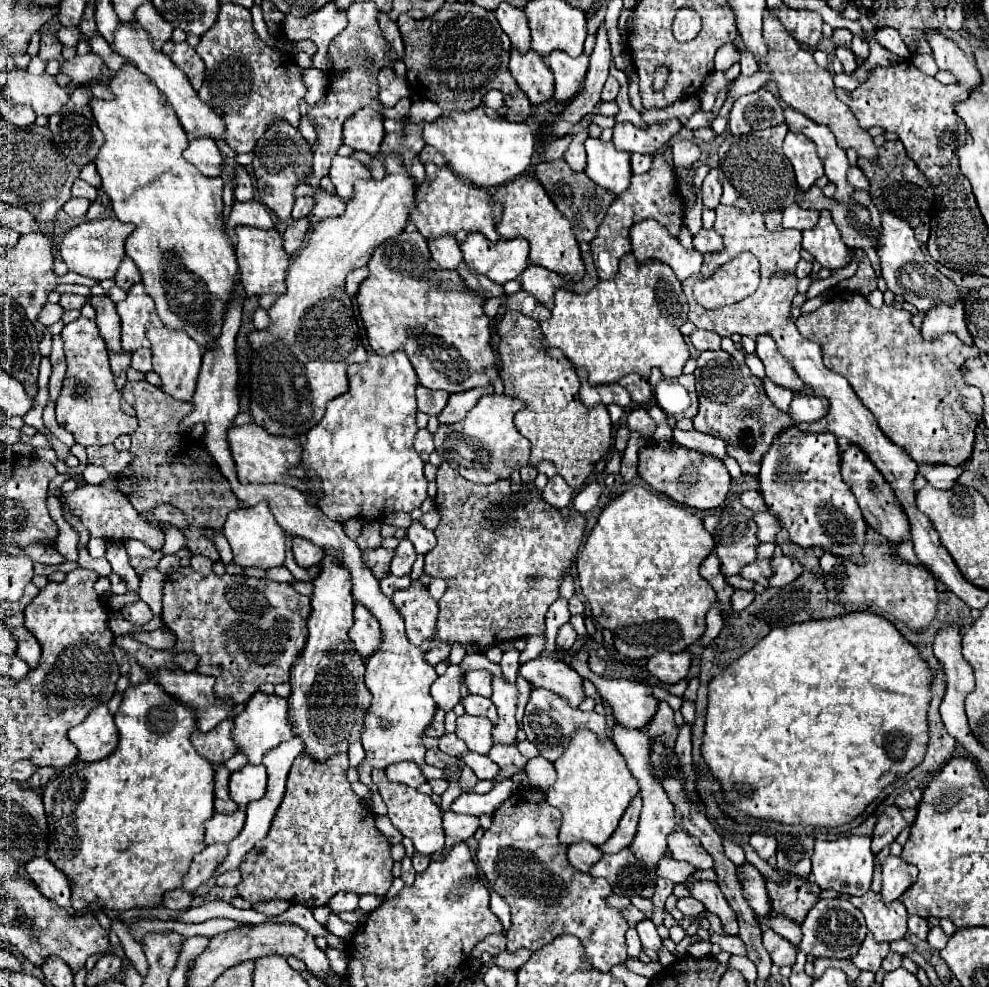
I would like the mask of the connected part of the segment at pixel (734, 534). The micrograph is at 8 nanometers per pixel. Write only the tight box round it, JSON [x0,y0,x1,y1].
[703,502,759,576]

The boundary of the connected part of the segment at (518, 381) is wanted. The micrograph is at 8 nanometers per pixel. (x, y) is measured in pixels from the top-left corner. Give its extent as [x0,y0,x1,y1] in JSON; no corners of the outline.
[497,310,613,492]

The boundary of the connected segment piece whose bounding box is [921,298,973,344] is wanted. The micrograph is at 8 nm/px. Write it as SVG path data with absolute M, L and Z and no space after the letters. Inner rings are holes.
M957 298L953 306L947 306L947 304L933 306L931 310L925 312L921 322L923 322L921 332L925 340L935 340L943 332L955 332L963 344L973 344L973 338L965 326L965 312L963 312L961 298Z

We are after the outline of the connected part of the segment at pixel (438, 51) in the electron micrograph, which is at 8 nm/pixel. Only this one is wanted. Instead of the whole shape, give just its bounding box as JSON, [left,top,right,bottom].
[397,2,531,122]

